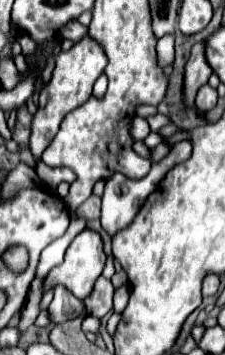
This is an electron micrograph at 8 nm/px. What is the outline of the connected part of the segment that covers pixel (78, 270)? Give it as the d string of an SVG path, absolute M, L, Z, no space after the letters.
M83 229L67 247L65 261L45 277L45 291L55 285L65 285L77 299L85 299L101 275L105 259L101 235L93 229Z

